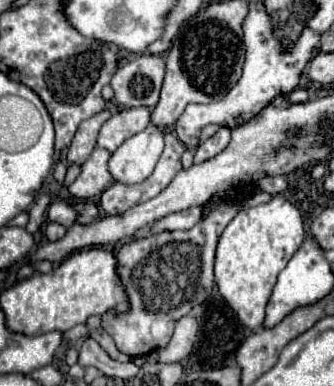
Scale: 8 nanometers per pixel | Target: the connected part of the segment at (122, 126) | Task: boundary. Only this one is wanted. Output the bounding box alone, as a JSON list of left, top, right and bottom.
[98,107,150,153]

